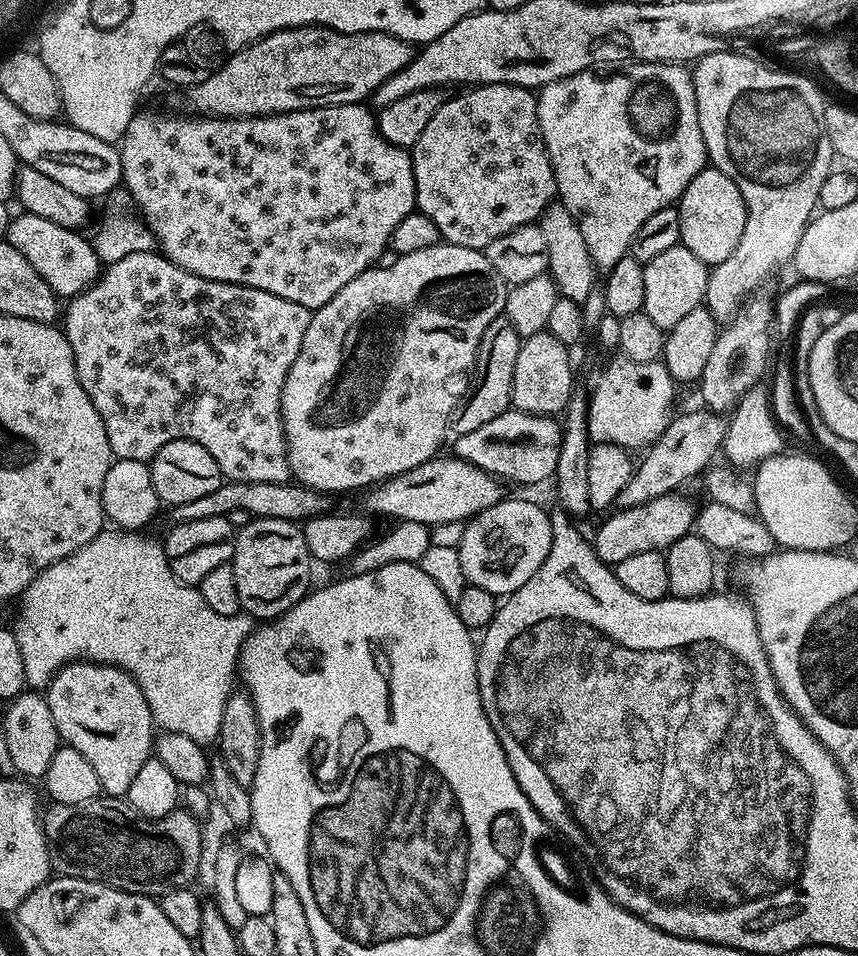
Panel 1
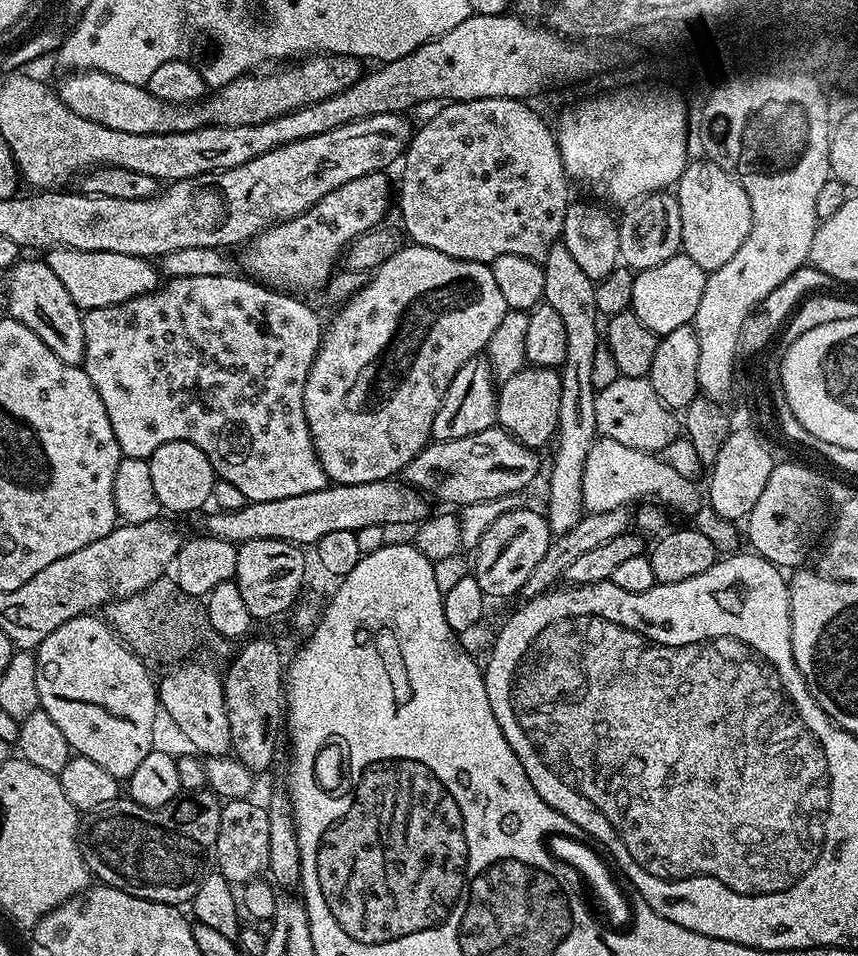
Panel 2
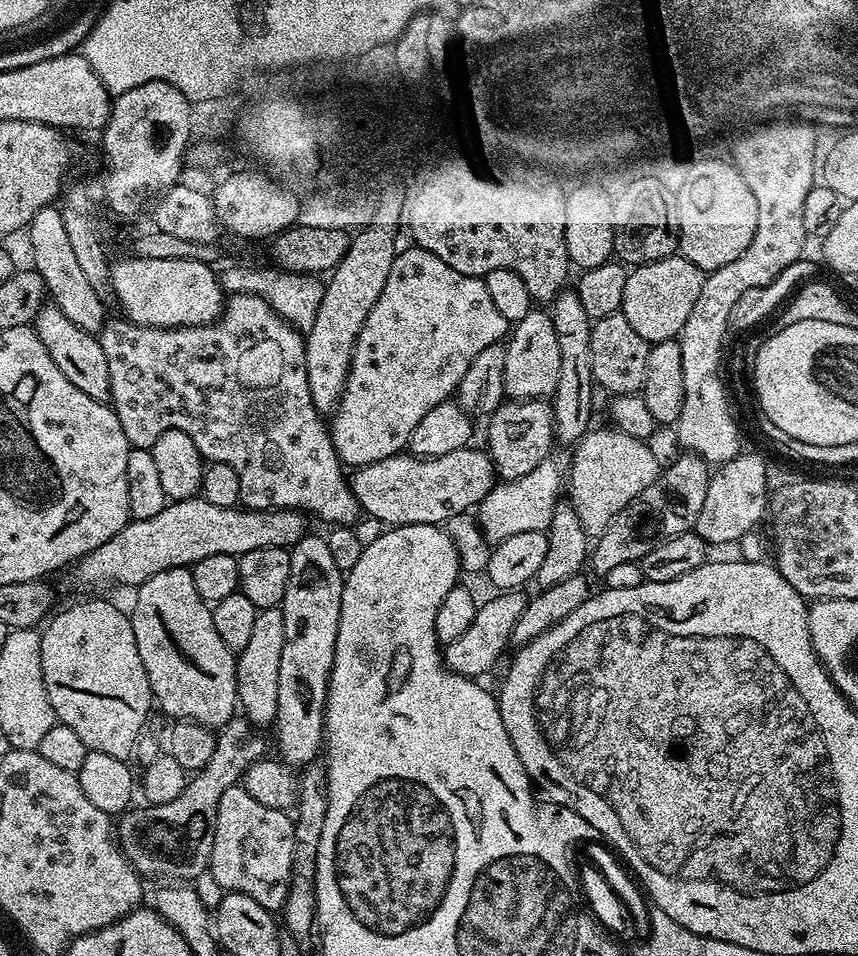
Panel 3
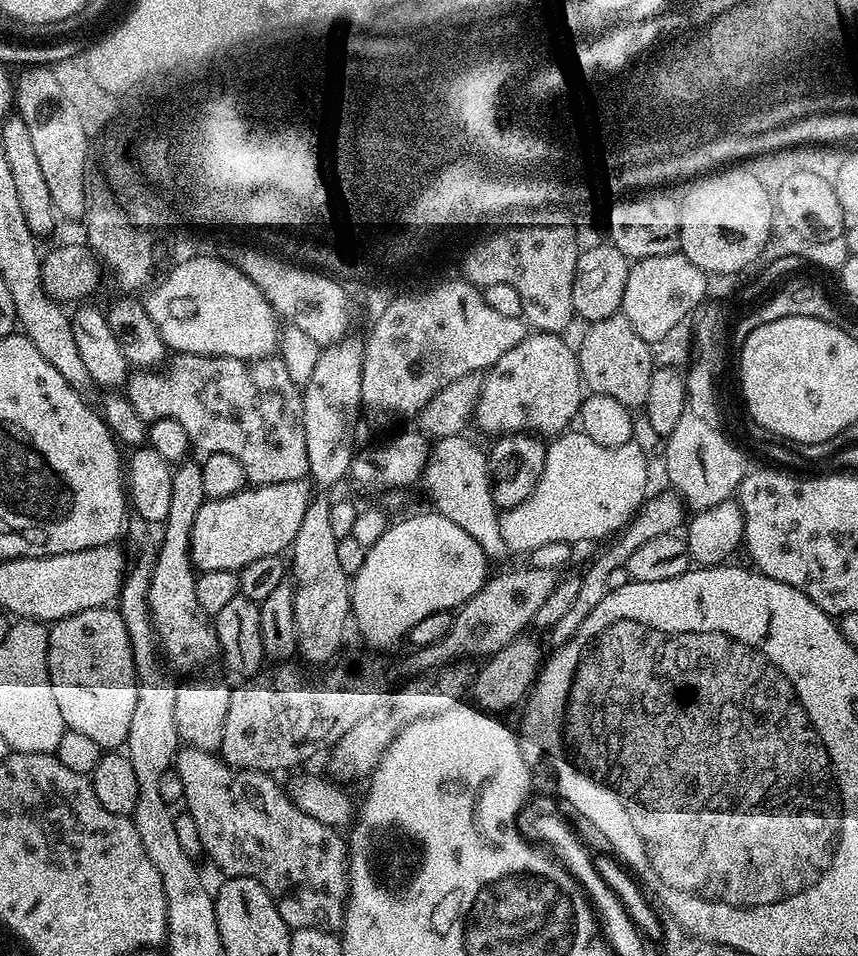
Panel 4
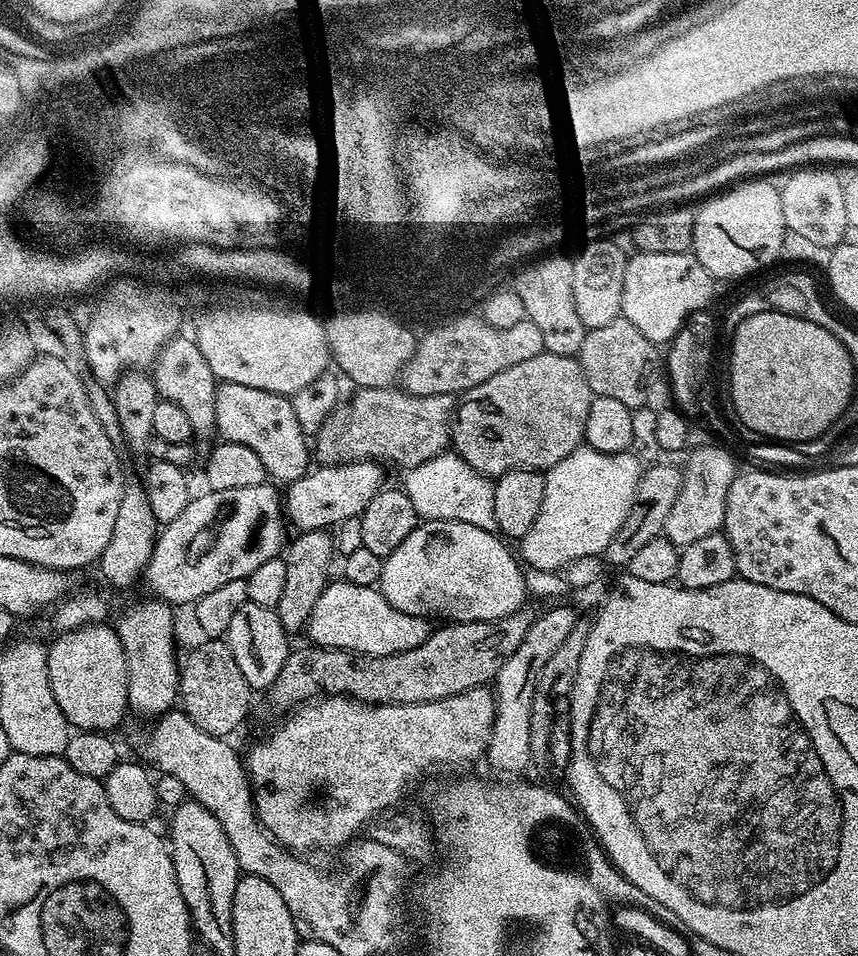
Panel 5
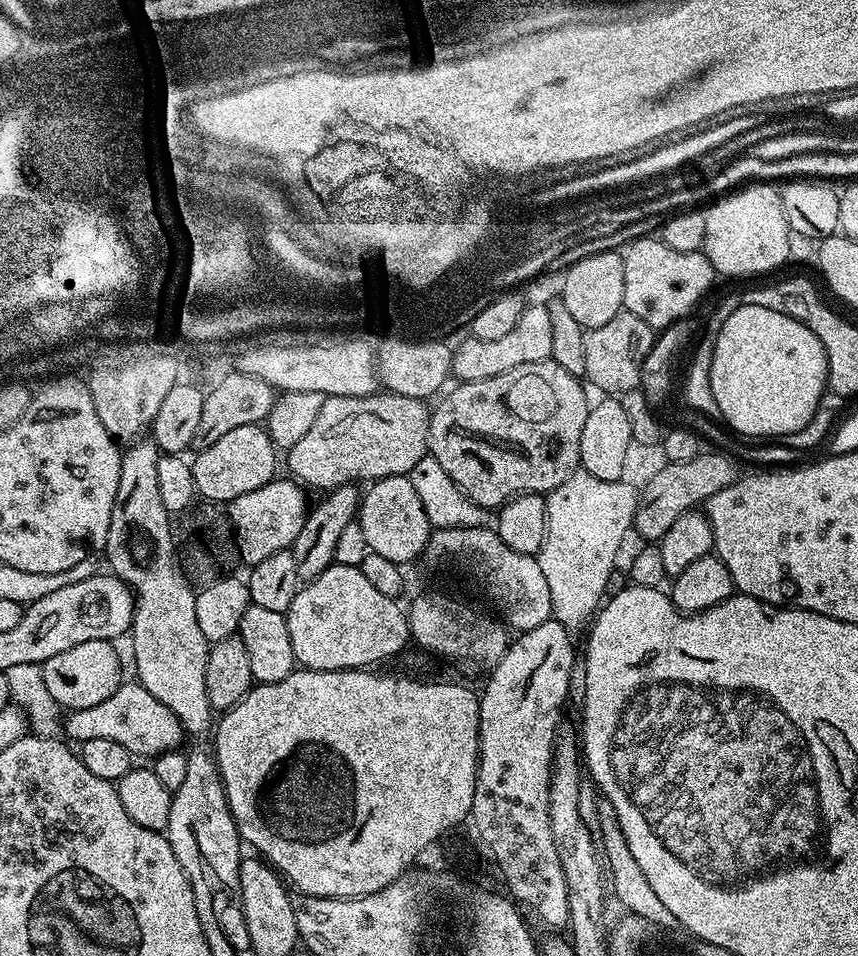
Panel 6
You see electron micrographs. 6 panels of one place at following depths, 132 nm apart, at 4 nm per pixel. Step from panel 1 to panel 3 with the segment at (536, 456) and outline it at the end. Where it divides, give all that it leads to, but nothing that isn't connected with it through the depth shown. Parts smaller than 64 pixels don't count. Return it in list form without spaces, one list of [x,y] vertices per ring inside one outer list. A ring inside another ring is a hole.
[[[476,446],[450,450],[450,454],[442,454],[438,458],[424,458],[411,454],[401,454],[382,458],[373,464],[367,464],[351,473],[350,483],[352,493],[361,509],[369,517],[378,519],[384,526],[399,526],[402,524],[435,524],[443,525],[452,516],[467,513],[475,509],[486,498],[486,494],[497,483],[496,465],[487,451],[476,449]]]

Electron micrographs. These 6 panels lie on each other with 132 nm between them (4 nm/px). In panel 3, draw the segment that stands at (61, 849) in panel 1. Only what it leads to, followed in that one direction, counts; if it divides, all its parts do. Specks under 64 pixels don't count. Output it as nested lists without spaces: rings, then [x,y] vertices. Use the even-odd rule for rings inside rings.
[[[234,718],[230,723],[219,729],[216,736],[213,757],[203,769],[196,772],[189,779],[188,784],[174,798],[174,802],[165,804],[153,804],[143,806],[135,812],[129,810],[119,817],[118,820],[118,843],[120,851],[130,862],[130,866],[141,878],[149,876],[156,882],[192,882],[196,876],[208,871],[210,862],[210,850],[214,846],[214,822],[216,821],[216,810],[222,794],[226,790],[237,787],[244,777],[244,772],[250,765],[259,760],[265,759],[264,740],[261,733],[249,721],[243,718]]]

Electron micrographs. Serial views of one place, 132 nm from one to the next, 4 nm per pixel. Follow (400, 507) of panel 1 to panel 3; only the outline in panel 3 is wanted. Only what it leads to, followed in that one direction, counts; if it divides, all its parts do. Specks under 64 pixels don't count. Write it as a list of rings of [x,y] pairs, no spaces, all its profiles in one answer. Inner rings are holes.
[[[197,494],[185,500],[173,500],[154,518],[142,518],[141,520],[129,519],[128,525],[110,542],[102,542],[98,550],[86,554],[77,560],[74,565],[76,580],[80,584],[86,584],[90,588],[104,588],[107,584],[132,584],[139,586],[145,584],[154,574],[171,568],[186,568],[199,562],[202,558],[210,558],[210,554],[230,554],[234,557],[245,556],[250,550],[262,550],[263,548],[287,548],[291,549],[293,544],[298,543],[306,534],[304,528],[303,511],[294,508],[277,508],[275,510],[257,510],[237,506],[227,508],[226,506],[210,506],[204,497]]]

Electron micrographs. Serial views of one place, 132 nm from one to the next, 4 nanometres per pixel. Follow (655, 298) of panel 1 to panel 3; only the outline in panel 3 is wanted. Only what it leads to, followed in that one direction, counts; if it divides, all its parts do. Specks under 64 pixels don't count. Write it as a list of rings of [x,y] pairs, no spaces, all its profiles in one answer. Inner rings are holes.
[[[673,254],[649,264],[635,265],[626,278],[626,291],[622,293],[620,311],[624,313],[626,322],[630,322],[630,326],[634,326],[634,331],[642,334],[642,338],[646,338],[649,345],[663,340],[676,340],[686,326],[686,318],[690,318],[690,310],[694,310],[694,302],[698,302],[698,294],[702,294],[704,277],[705,273],[683,254]]]

